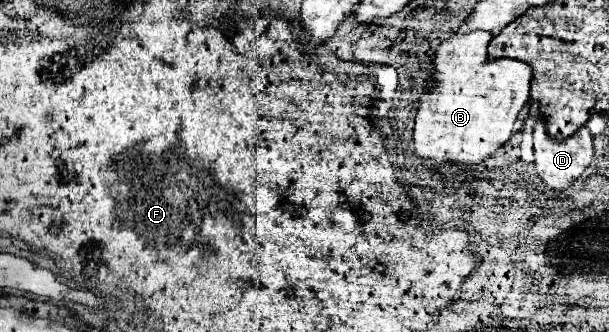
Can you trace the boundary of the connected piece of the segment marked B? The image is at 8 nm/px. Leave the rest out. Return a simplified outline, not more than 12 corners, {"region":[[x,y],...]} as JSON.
{"region":[[452,32],[414,150],[464,166],[516,130],[532,68]]}

